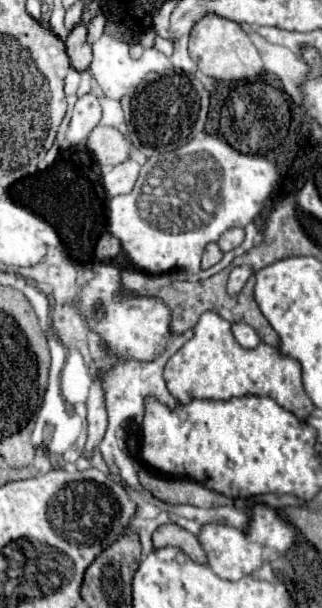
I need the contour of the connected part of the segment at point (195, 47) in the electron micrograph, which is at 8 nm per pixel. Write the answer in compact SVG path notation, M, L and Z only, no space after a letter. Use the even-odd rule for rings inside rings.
M206 16L200 22L196 22L190 34L190 56L198 64L200 72L214 80L248 80L264 72L262 58L250 42L250 38L246 36L246 32L238 24L222 20L220 16Z

